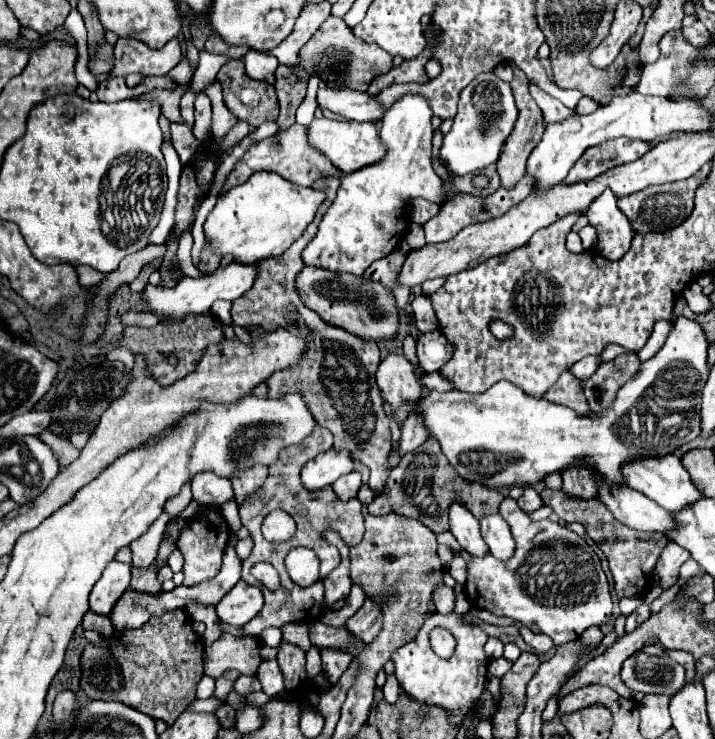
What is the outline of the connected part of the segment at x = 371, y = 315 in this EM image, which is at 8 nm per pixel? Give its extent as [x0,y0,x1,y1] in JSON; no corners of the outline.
[296,266,400,340]

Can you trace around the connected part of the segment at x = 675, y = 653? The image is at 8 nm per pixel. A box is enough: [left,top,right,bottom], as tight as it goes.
[668,650,694,680]

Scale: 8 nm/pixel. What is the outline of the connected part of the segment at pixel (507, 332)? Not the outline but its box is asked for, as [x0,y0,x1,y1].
[490,320,514,338]

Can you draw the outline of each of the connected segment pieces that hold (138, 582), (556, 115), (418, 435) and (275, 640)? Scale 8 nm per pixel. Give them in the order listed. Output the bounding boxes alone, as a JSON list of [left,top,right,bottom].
[[130,566,160,592],[530,84,576,124],[398,416,428,458],[260,628,282,646]]

